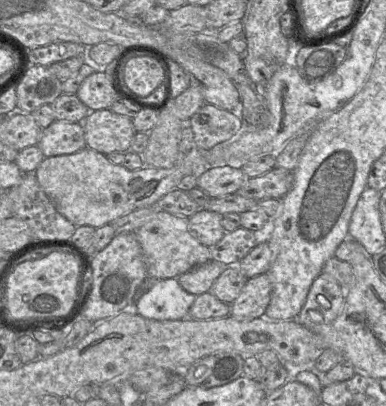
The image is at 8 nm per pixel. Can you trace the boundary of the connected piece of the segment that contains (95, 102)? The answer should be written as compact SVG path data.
M105 72L89 75L80 85L76 96L91 111L109 109L117 98L111 76Z

